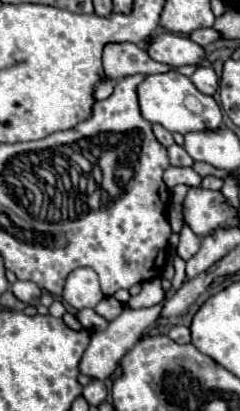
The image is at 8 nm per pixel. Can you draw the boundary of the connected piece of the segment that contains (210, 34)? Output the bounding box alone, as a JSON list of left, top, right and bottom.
[190,29,222,45]

